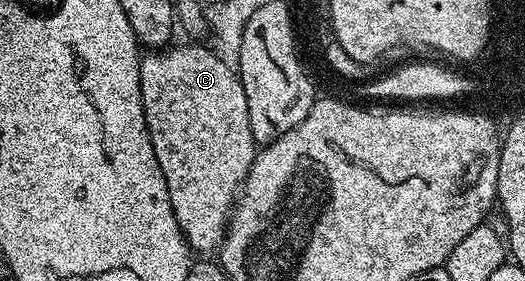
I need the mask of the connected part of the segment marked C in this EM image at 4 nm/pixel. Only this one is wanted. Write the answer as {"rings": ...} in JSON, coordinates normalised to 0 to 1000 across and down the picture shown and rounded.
{"rings":[[[360,149],[343,171],[320,167],[316,178],[288,178],[265,221],[265,274],[269,278],[269,363],[276,391],[276,448],[284,463],[284,505],[291,505],[291,548],[299,548],[299,591],[307,591],[307,619],[314,619],[314,662],[322,676],[322,719],[330,762],[337,776],[341,811],[356,854],[356,872],[379,904],[402,904],[425,865],[425,840],[432,826],[432,786],[442,737],[451,708],[451,687],[463,662],[463,637],[486,573],[490,516],[482,491],[482,463],[474,448],[474,363],[467,363],[467,320],[455,288],[455,260],[438,228],[408,185],[400,167],[385,171],[379,149]]]}

